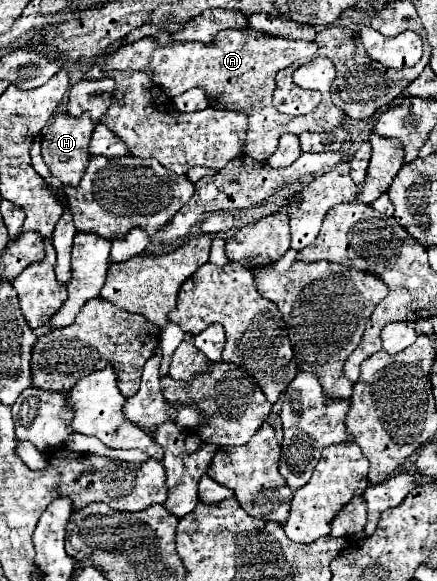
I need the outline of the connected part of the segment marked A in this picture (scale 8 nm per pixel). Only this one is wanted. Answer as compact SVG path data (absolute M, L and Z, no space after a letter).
M220 31L218 39L214 39L214 47L206 47L204 43L170 43L168 47L156 45L152 39L140 39L136 43L124 45L114 51L114 55L100 57L86 73L90 79L104 77L104 67L114 69L144 69L150 67L154 73L154 81L166 91L166 95L176 97L192 89L202 87L210 107L216 109L236 109L248 113L248 137L244 155L266 161L278 147L278 137L282 133L304 133L304 131L334 131L344 125L346 115L330 101L322 99L322 103L308 115L292 117L280 113L272 107L272 91L274 77L280 67L288 67L300 59L312 59L316 53L316 43L310 41L288 41L288 39L266 39L266 35L258 35L256 31Z

